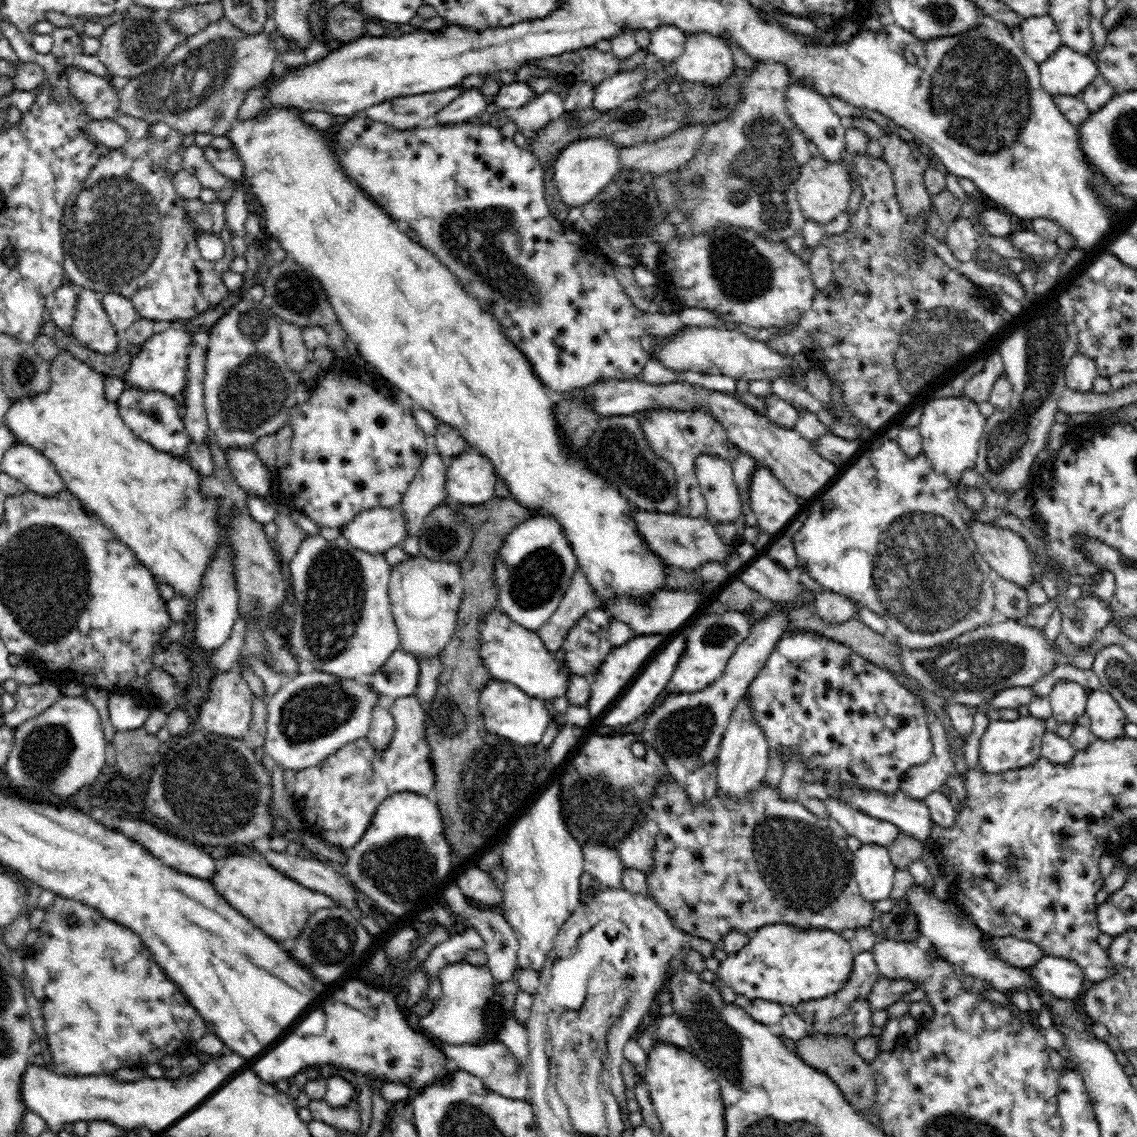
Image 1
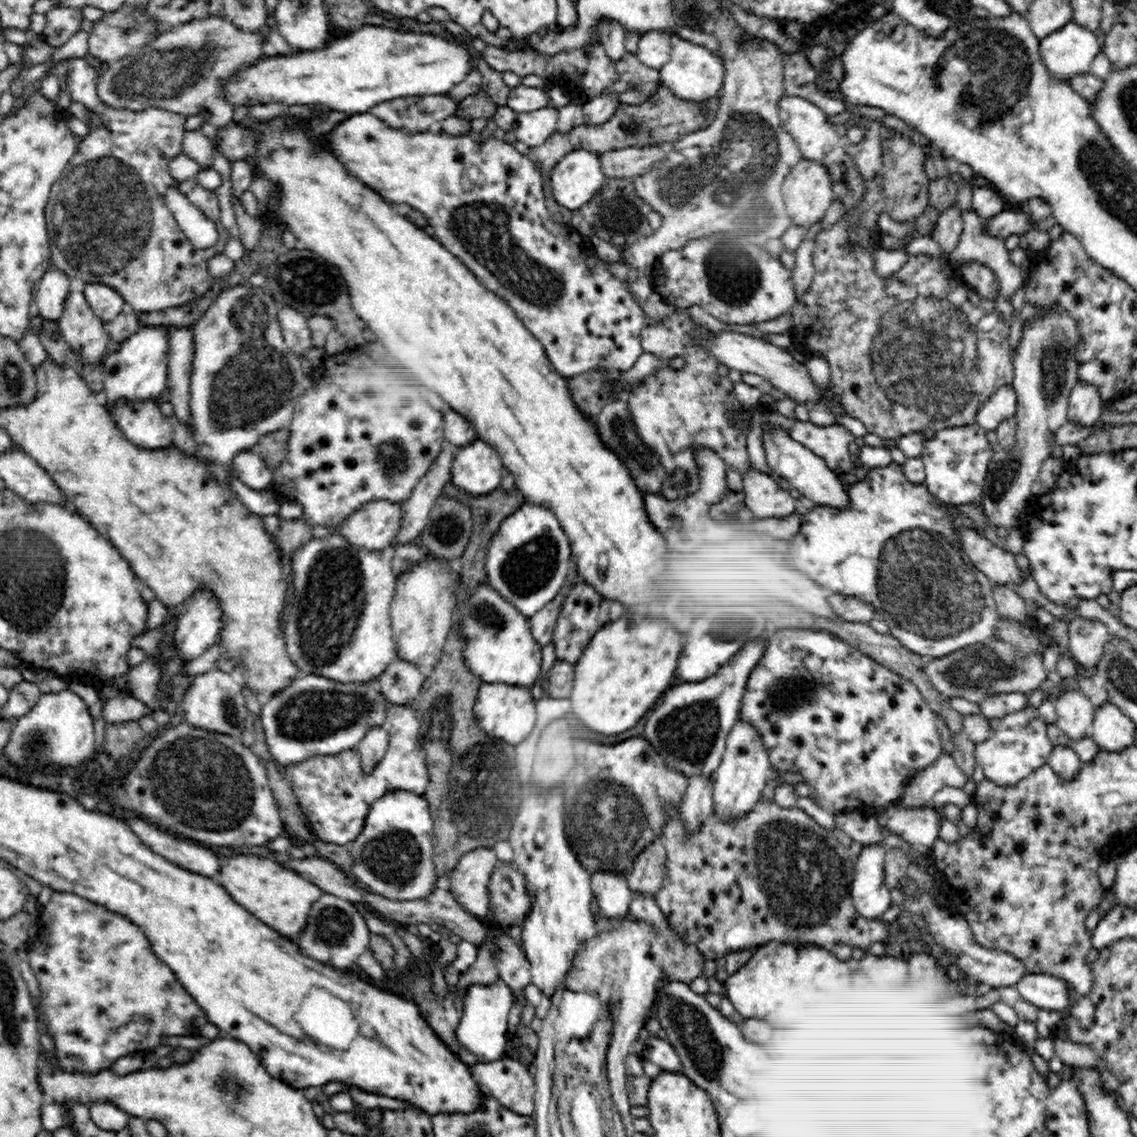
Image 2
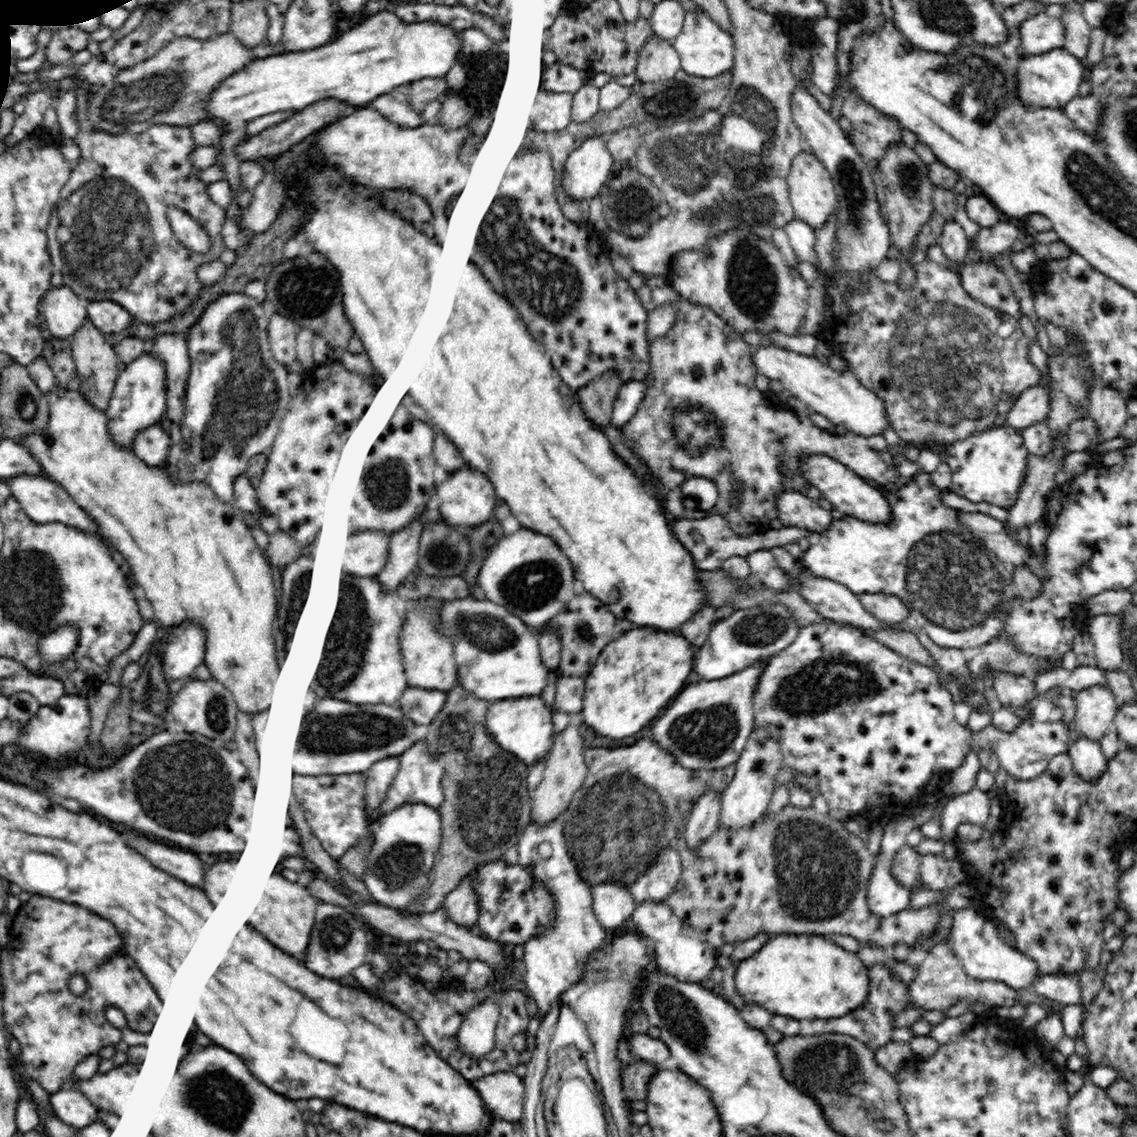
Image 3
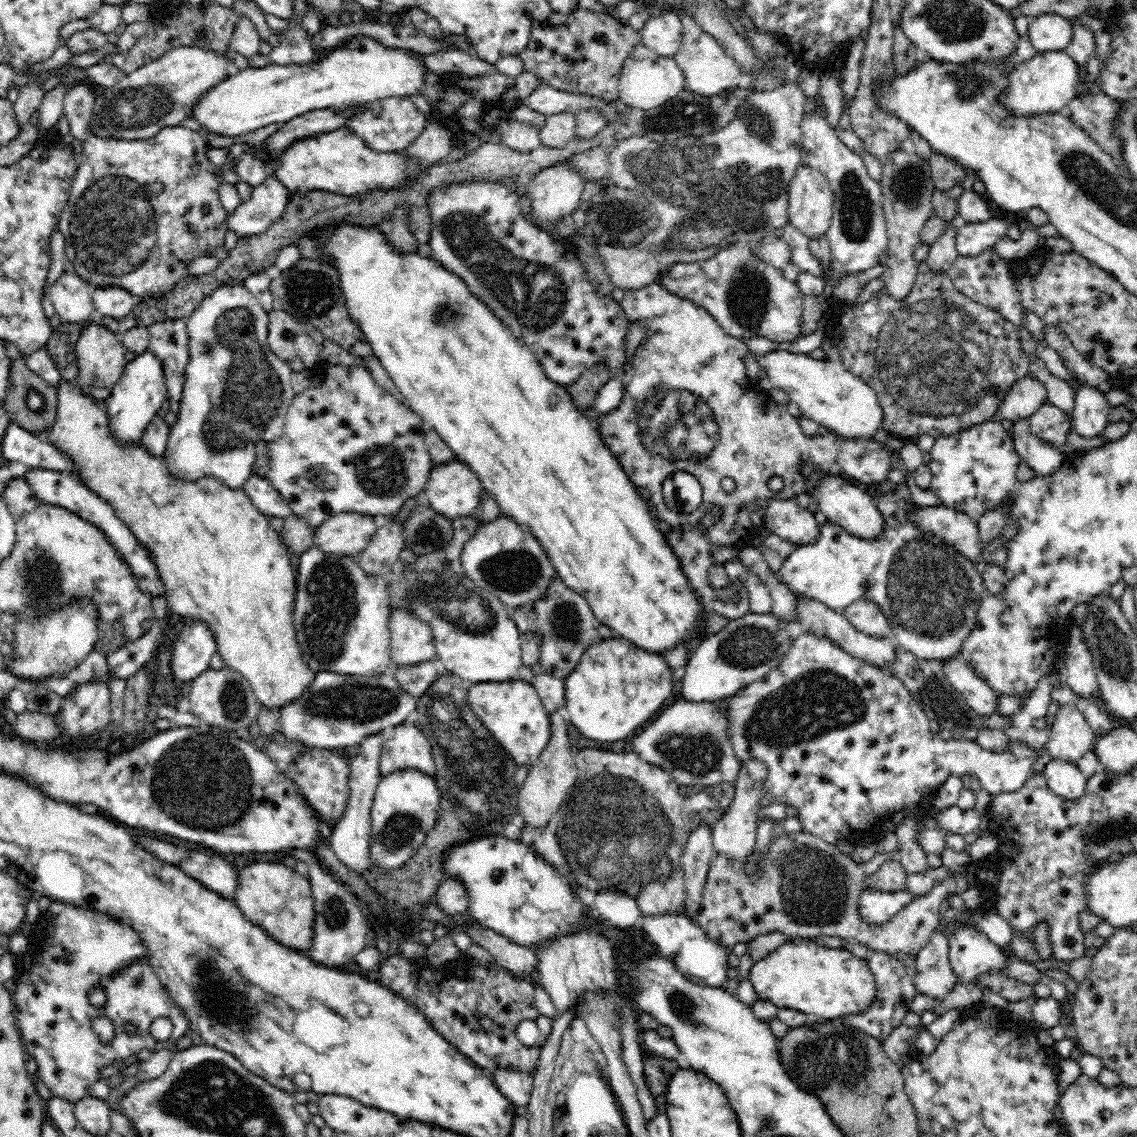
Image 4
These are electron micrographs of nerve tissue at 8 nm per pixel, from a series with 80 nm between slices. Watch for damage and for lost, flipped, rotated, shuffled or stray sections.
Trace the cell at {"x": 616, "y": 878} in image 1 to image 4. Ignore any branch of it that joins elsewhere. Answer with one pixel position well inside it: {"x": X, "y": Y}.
{"x": 620, "y": 910}

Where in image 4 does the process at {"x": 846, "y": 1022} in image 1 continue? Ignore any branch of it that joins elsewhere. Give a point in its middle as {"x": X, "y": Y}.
{"x": 895, "y": 990}

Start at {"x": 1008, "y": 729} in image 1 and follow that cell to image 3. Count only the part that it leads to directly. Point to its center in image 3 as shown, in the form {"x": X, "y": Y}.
{"x": 870, "y": 721}

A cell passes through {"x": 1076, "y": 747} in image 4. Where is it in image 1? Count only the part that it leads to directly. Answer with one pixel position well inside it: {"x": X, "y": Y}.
{"x": 1069, "y": 699}

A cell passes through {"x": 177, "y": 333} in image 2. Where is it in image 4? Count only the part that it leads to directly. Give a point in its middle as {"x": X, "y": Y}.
{"x": 169, "y": 342}

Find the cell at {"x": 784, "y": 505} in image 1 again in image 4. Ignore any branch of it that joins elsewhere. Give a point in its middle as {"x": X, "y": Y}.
{"x": 784, "y": 518}

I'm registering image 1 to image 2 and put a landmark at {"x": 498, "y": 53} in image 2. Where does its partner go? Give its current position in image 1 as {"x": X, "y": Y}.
{"x": 492, "y": 51}

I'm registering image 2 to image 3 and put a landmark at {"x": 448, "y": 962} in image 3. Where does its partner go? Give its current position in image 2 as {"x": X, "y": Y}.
{"x": 453, "y": 950}

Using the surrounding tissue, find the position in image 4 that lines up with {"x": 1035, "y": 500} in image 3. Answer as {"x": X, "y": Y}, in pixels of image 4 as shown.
{"x": 1014, "y": 496}

